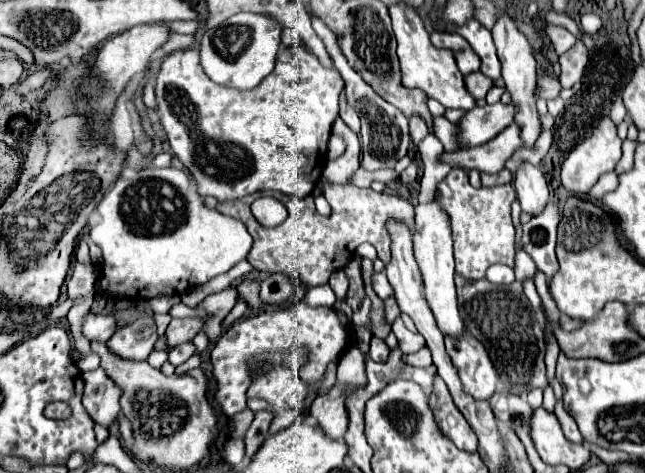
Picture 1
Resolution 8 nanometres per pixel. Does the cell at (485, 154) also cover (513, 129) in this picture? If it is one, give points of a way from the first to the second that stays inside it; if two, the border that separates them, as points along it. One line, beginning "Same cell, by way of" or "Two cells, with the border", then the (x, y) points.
Same cell, by way of (486, 159)

